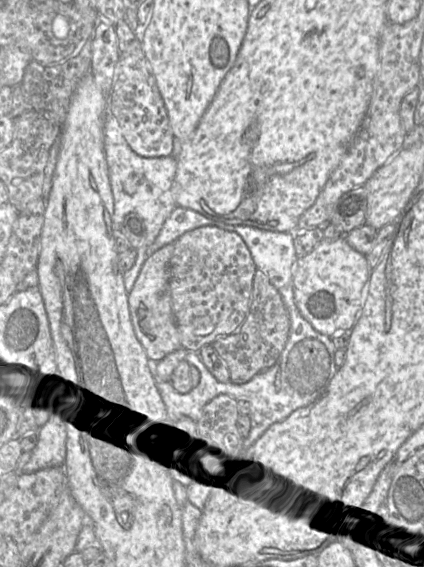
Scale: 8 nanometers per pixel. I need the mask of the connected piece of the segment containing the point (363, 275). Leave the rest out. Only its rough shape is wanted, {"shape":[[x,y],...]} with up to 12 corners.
{"shape":[[344,236],[295,262],[294,298],[316,331],[352,331],[371,271]]}

